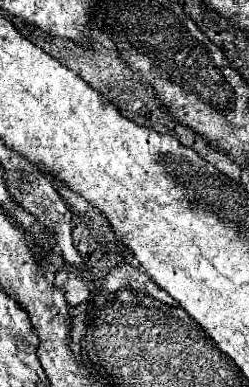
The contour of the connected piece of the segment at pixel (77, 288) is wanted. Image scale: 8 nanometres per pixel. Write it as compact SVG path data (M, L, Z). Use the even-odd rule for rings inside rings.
M58 270L56 272L56 286L60 288L64 288L66 290L66 294L68 294L68 304L70 306L76 306L76 304L82 304L82 302L86 302L88 300L88 296L90 296L90 288L88 288L88 284L86 284L86 280L82 278L82 276L78 276L76 272L66 272L64 274L64 270Z

